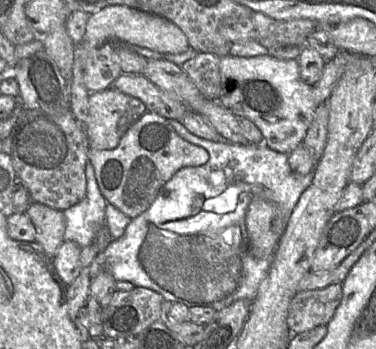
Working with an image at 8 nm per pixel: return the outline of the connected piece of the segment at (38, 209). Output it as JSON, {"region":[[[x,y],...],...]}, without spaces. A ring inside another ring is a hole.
{"region":[[[31,202],[25,212],[36,230],[36,243],[53,257],[64,241],[65,217],[63,211],[39,202]]]}

